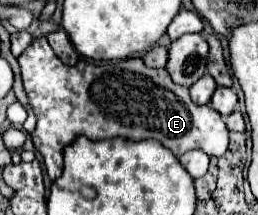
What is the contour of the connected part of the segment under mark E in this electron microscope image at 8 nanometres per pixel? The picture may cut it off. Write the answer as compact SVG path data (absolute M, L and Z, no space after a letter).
M41 37L41 39L33 39L33 43L31 43L31 45L19 55L17 61L19 61L19 65L21 65L23 87L25 87L25 93L27 93L29 105L31 105L35 117L37 117L37 127L35 127L35 131L31 133L31 137L33 137L35 149L37 149L37 151L43 155L43 159L45 159L47 175L49 175L51 179L57 179L57 177L63 173L63 149L65 149L67 145L71 145L79 135L85 135L85 137L89 137L89 139L93 139L93 141L95 141L95 139L111 139L111 137L125 137L125 139L133 139L133 141L155 139L155 141L159 141L161 145L165 145L167 149L171 149L173 155L177 155L177 157L181 157L181 155L187 153L189 149L201 149L201 151L205 151L207 155L223 155L223 153L227 151L227 145L229 145L229 131L227 131L227 125L225 125L223 117L221 117L211 105L209 105L209 107L207 107L207 105L205 105L205 107L195 105L195 103L191 101L191 97L189 97L189 89L187 89L187 87L179 87L177 83L171 81L171 77L167 75L165 69L151 69L151 67L147 67L139 57L133 57L133 59L121 59L121 61L111 61L111 63L107 63L107 65L93 65L93 61L81 59L75 67L67 67L67 65L63 65L63 63L59 61L59 57L53 53L53 49L49 47L47 39Z

